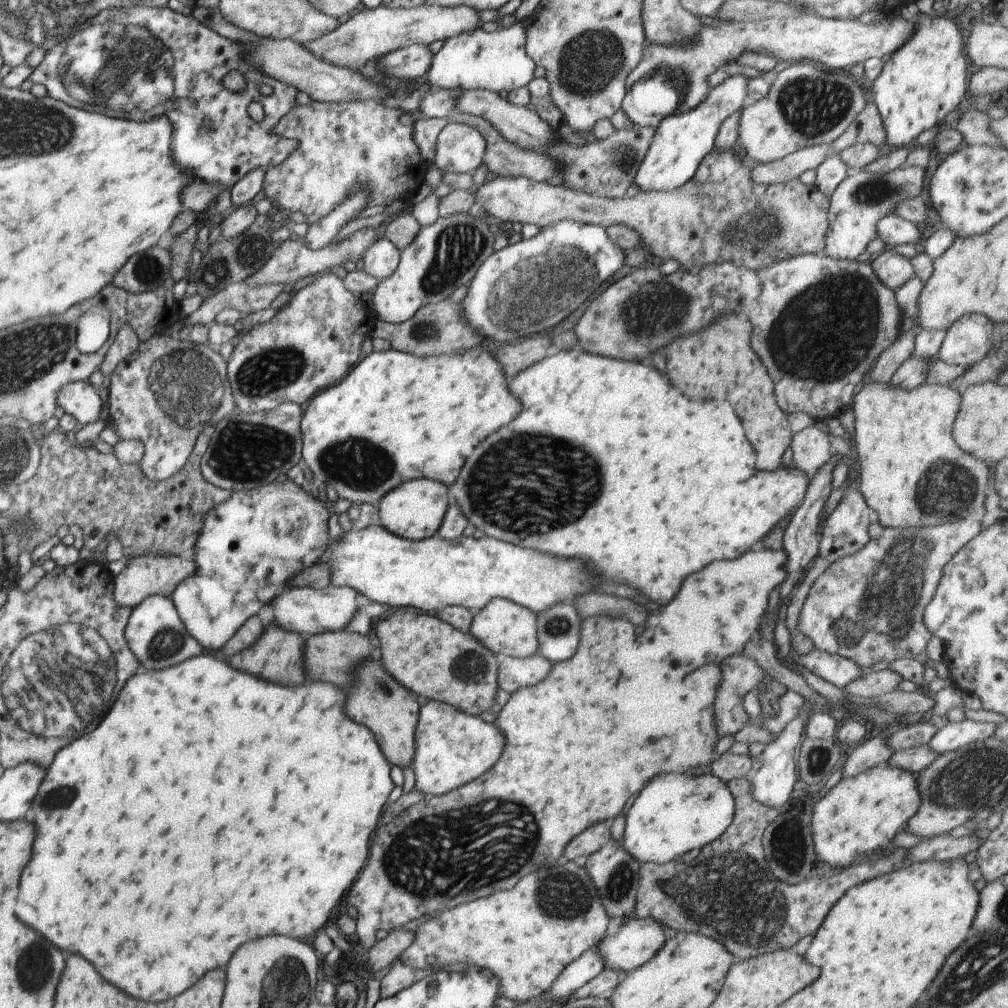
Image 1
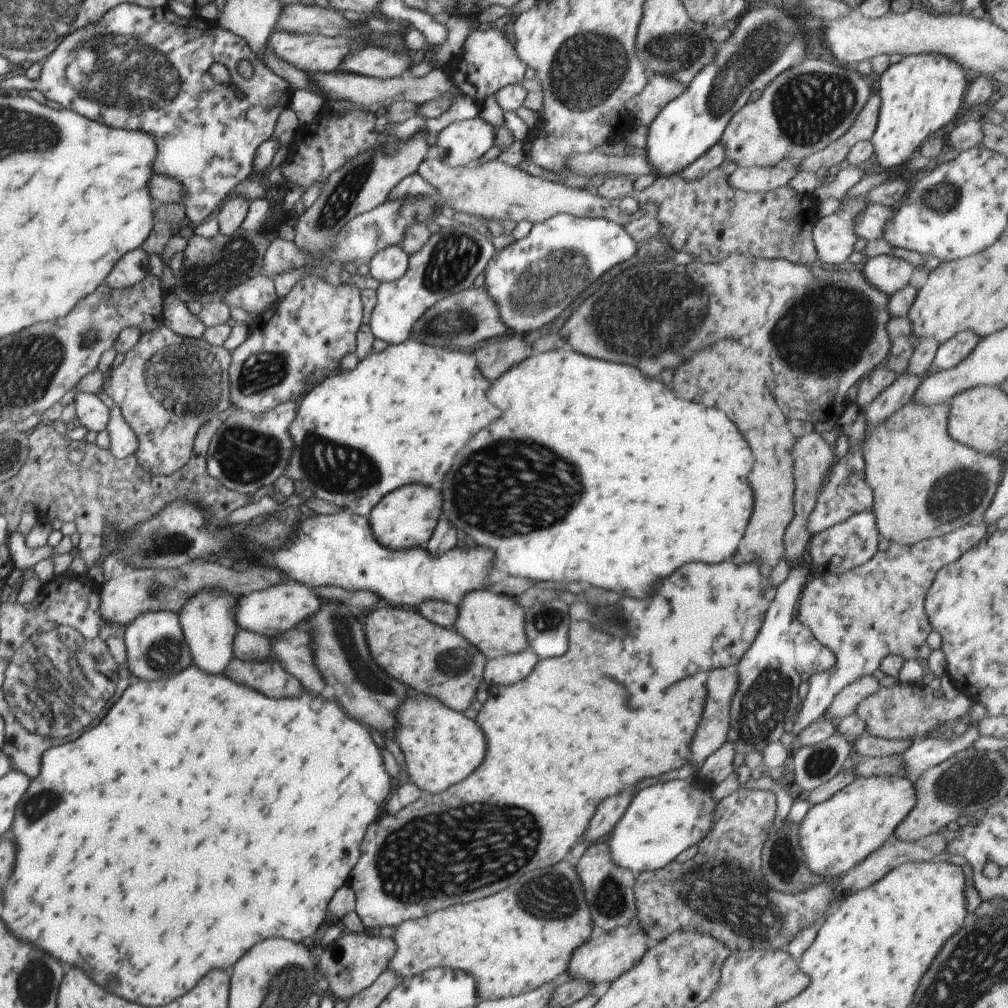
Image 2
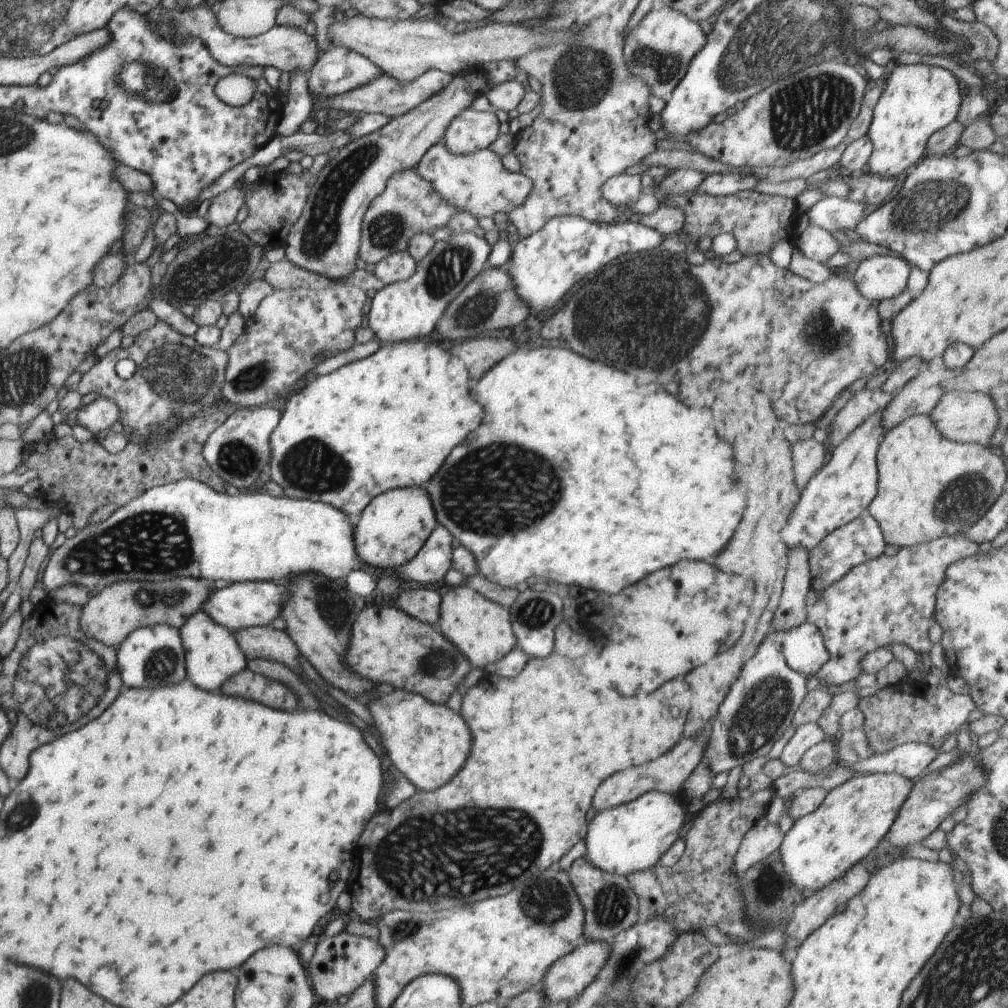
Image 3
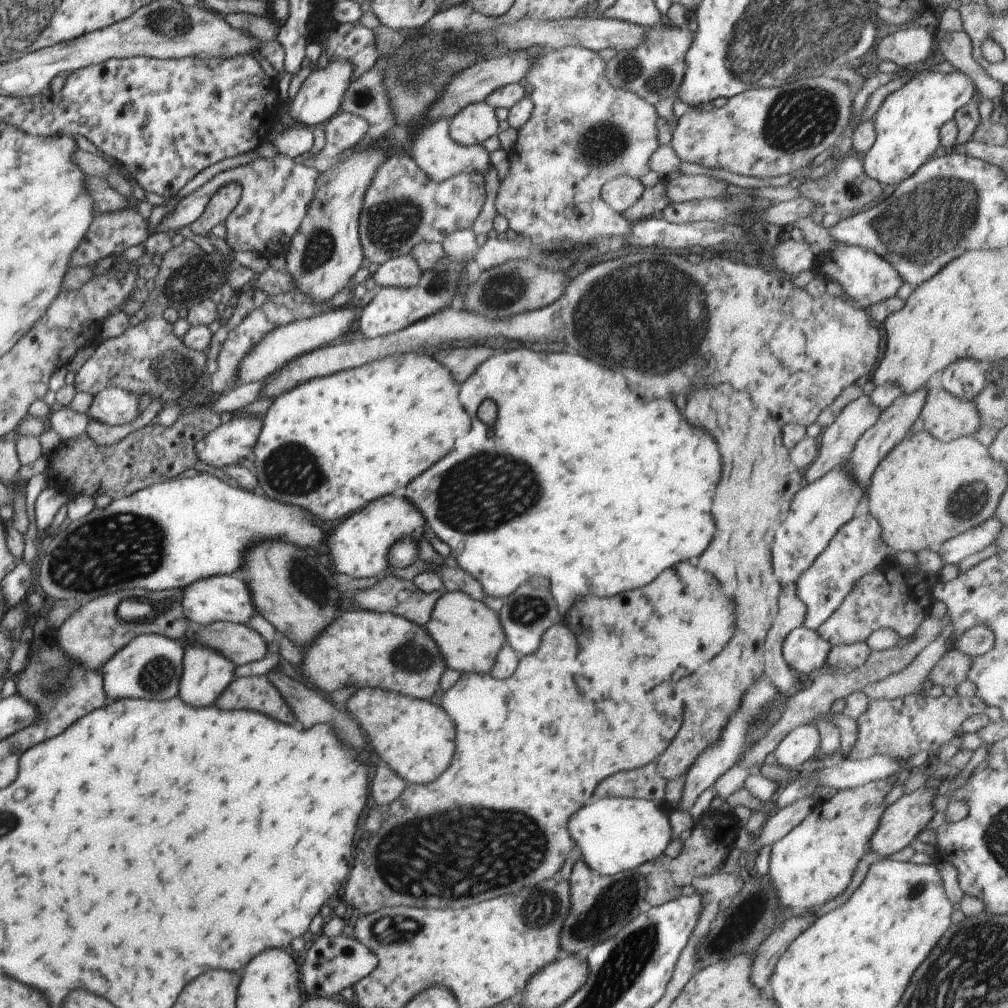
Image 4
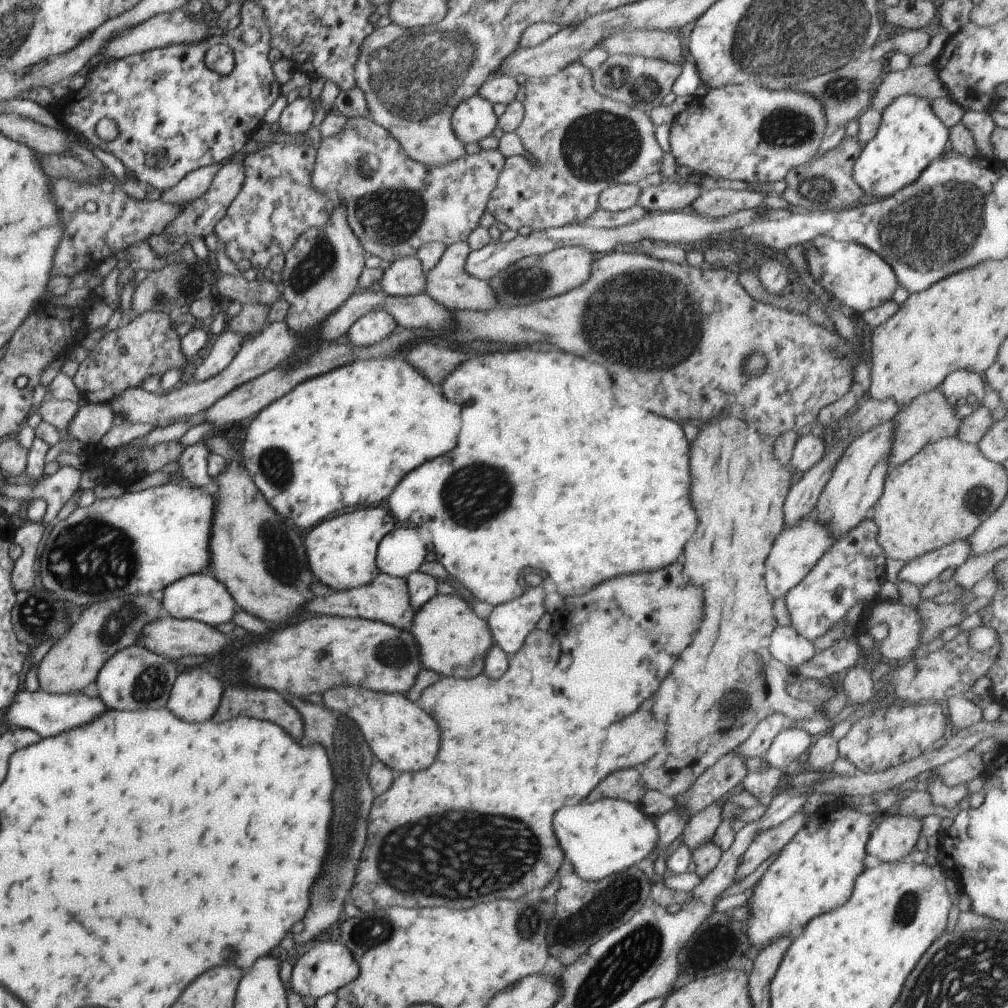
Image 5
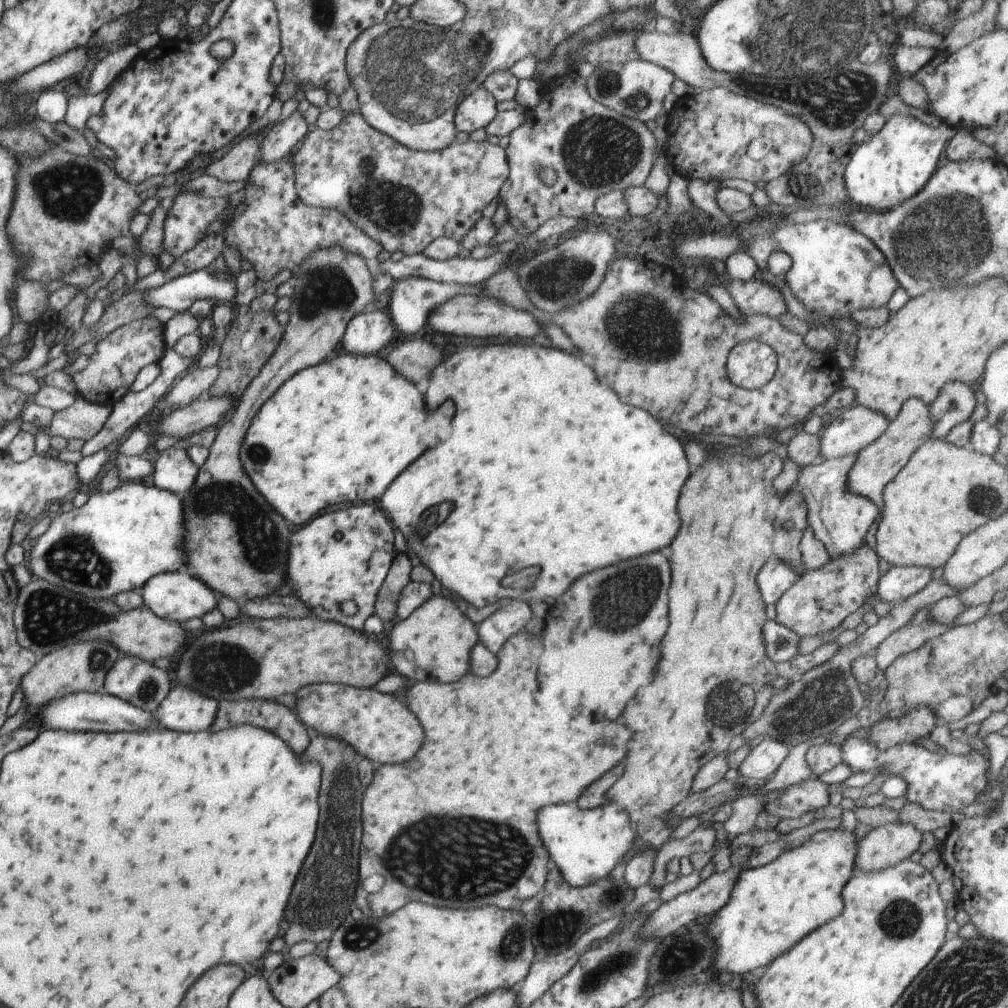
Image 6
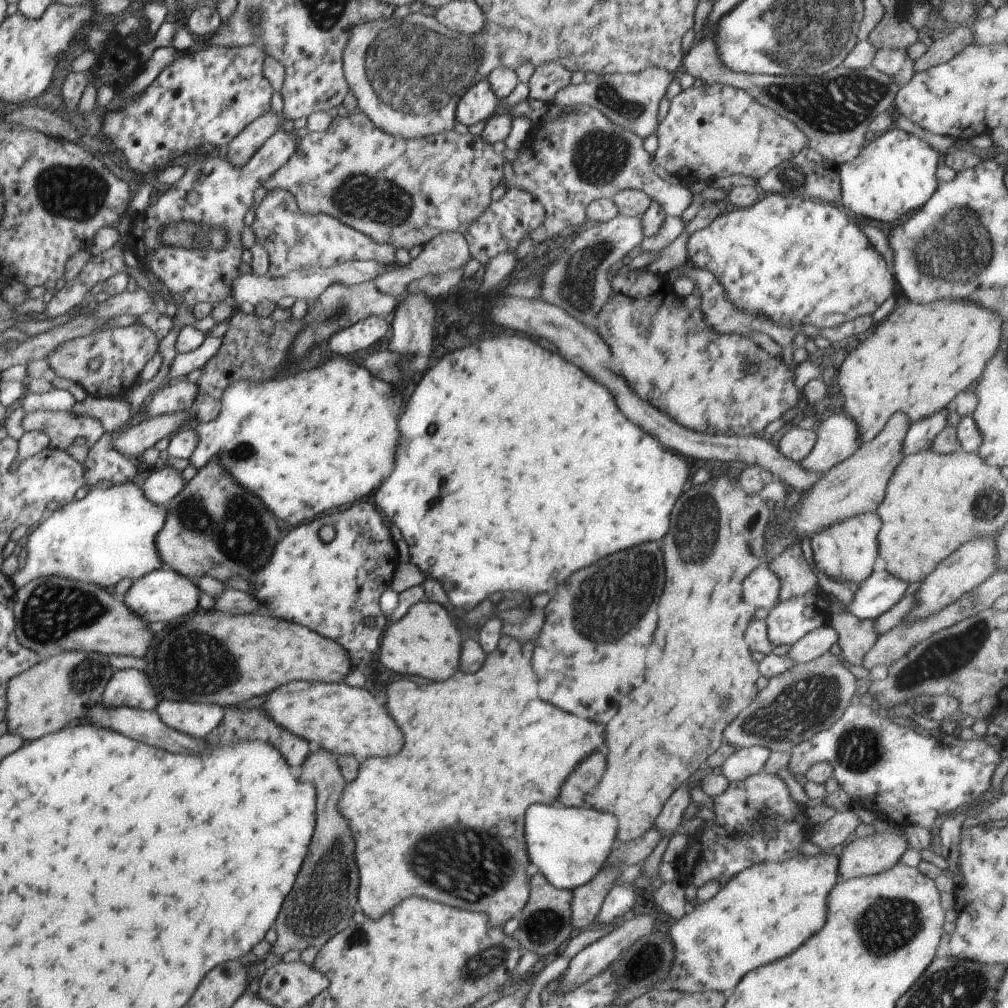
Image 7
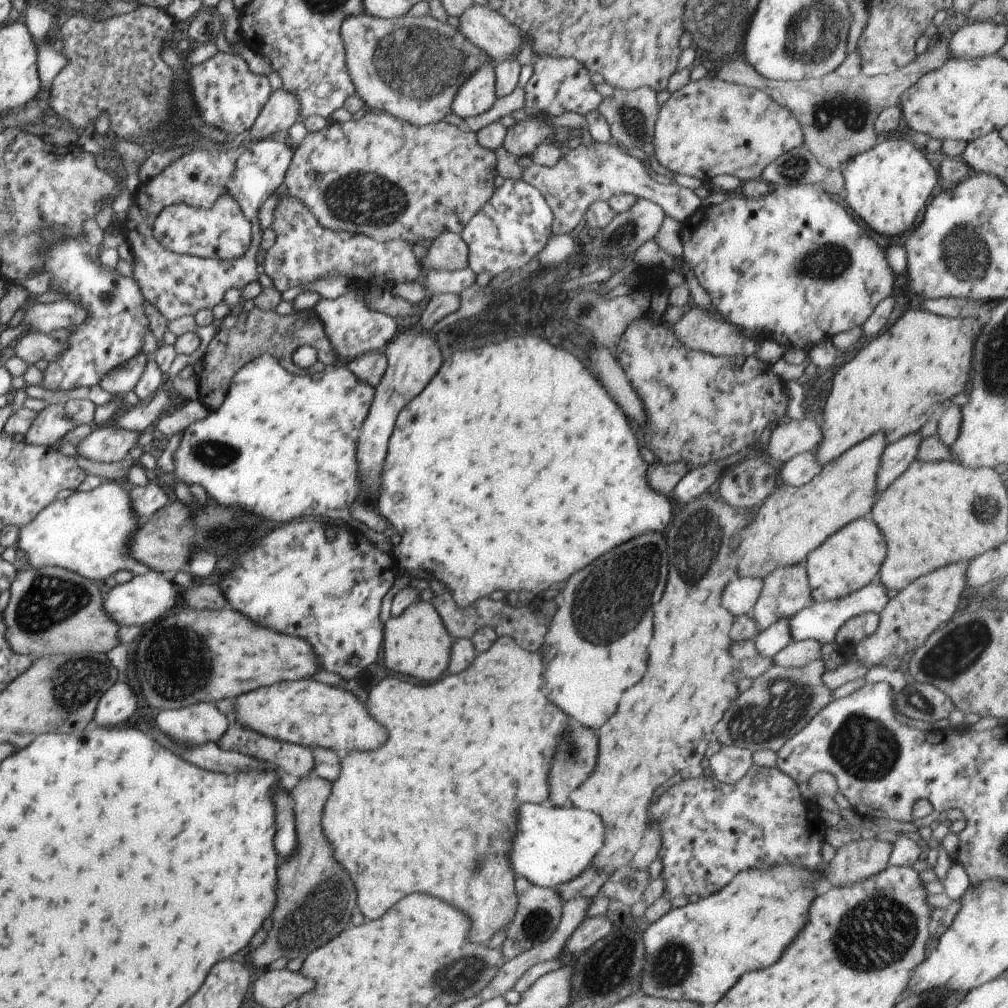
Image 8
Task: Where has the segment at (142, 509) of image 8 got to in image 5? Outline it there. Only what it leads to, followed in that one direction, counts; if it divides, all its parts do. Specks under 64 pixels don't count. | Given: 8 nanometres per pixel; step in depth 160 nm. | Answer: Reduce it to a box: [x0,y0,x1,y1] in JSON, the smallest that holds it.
[170,437,213,487]

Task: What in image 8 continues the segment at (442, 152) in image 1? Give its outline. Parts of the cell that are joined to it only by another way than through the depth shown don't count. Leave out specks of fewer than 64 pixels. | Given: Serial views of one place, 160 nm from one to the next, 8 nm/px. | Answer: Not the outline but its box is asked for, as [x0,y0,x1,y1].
[451,64,496,119]

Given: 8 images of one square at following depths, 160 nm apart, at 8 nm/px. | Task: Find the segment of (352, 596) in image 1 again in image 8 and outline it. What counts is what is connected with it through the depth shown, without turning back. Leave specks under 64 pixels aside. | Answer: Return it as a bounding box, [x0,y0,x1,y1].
[103,569,181,626]

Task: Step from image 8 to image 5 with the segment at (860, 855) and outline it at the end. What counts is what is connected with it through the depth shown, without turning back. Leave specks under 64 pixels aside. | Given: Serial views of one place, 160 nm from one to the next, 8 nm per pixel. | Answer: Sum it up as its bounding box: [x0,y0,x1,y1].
[866,812,923,863]

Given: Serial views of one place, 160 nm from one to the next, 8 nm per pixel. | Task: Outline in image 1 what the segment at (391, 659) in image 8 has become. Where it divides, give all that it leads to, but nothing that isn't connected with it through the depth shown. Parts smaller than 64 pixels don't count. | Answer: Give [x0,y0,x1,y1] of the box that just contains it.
[469,599,539,659]

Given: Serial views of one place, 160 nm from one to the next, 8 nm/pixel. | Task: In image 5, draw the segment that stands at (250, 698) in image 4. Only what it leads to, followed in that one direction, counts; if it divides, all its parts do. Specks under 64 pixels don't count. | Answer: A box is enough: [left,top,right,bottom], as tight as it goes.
[214,684,304,739]

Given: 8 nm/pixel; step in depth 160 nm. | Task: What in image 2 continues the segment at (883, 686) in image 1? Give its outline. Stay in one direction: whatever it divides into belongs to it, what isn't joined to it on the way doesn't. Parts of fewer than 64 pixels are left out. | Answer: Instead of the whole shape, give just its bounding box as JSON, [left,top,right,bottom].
[823,675,881,722]

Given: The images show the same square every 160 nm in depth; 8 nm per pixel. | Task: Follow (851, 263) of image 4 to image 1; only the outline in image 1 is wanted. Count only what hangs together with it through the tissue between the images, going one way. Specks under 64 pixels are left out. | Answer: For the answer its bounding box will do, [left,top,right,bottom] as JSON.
[871,249,915,291]

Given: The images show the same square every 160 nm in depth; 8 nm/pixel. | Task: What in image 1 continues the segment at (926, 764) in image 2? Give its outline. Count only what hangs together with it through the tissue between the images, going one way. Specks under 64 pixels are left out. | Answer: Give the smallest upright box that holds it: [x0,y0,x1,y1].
[928,719,996,755]

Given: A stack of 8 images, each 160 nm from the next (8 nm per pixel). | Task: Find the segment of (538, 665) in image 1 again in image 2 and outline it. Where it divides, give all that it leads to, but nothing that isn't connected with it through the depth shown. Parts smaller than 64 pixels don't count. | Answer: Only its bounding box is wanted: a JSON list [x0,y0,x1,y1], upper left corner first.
[483,648,540,687]

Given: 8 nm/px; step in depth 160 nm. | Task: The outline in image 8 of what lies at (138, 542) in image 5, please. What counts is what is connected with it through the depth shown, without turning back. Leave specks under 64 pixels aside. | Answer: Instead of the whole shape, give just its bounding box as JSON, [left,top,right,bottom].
[16,481,150,582]

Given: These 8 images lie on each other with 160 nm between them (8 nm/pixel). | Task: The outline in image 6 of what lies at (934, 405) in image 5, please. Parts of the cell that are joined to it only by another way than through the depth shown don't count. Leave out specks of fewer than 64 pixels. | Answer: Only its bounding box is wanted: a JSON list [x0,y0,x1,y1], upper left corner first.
[847,398,933,508]

